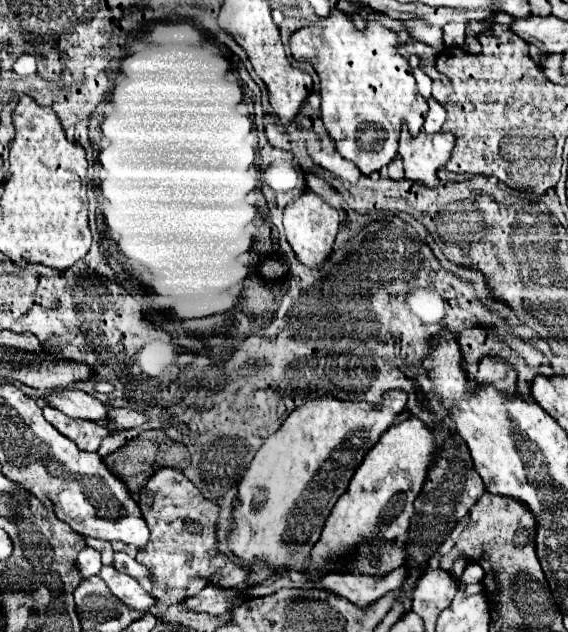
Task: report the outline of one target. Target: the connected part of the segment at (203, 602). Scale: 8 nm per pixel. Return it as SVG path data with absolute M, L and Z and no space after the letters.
M210 584L204 590L200 590L194 598L188 598L186 604L194 612L222 616L222 614L228 614L232 610L234 602L242 600L242 598L246 598L246 594L240 590L222 590L222 588L216 588Z

